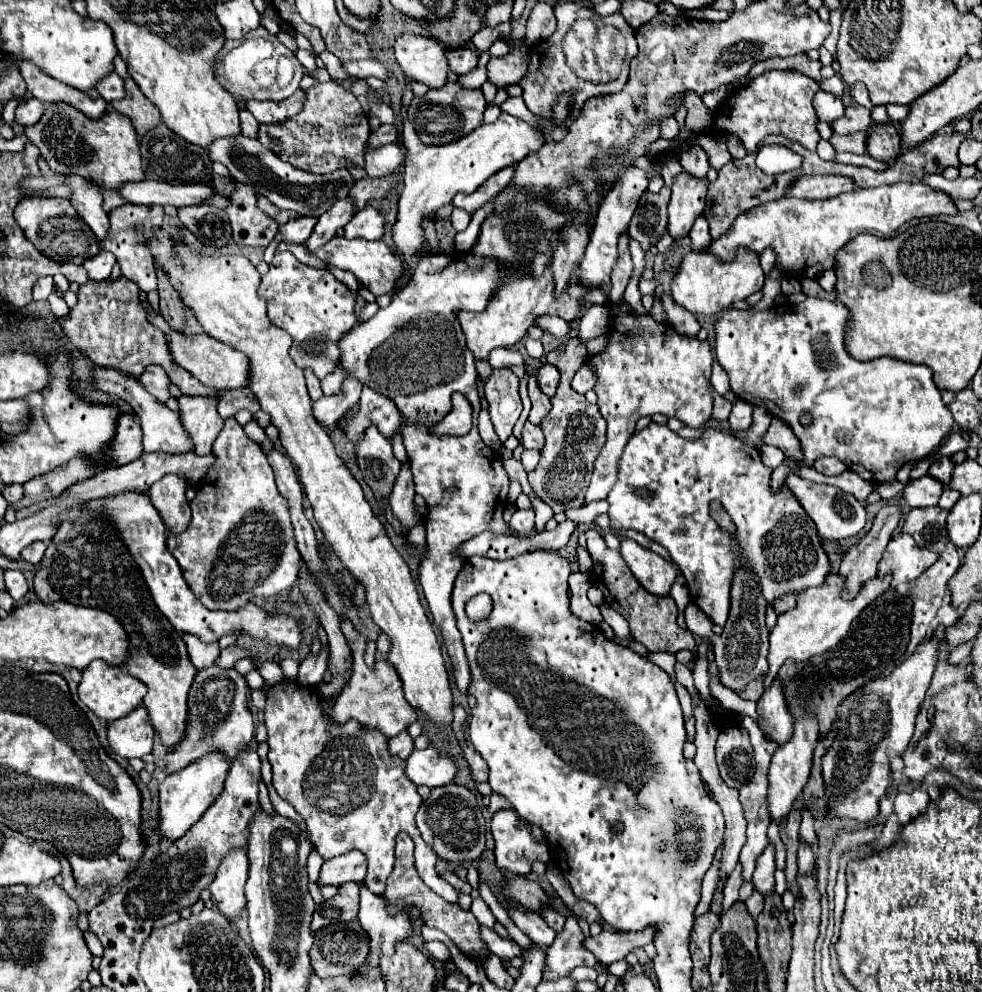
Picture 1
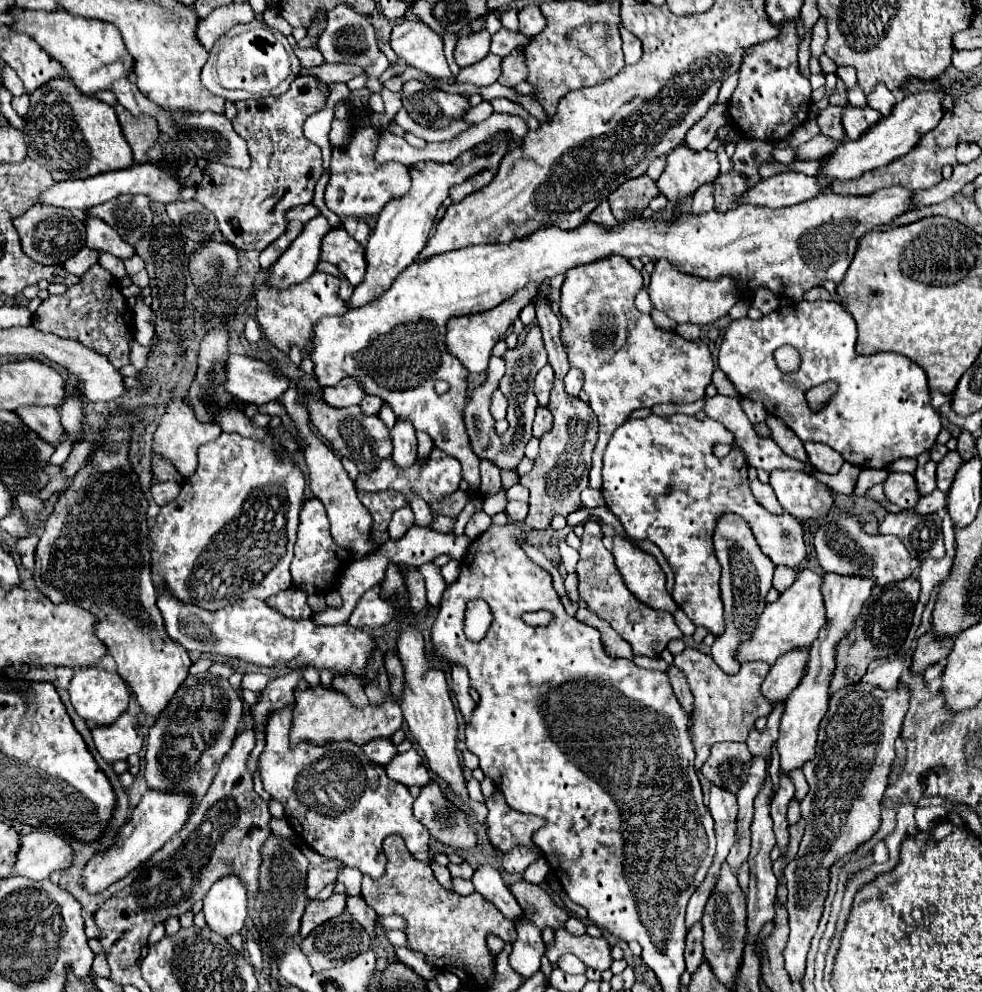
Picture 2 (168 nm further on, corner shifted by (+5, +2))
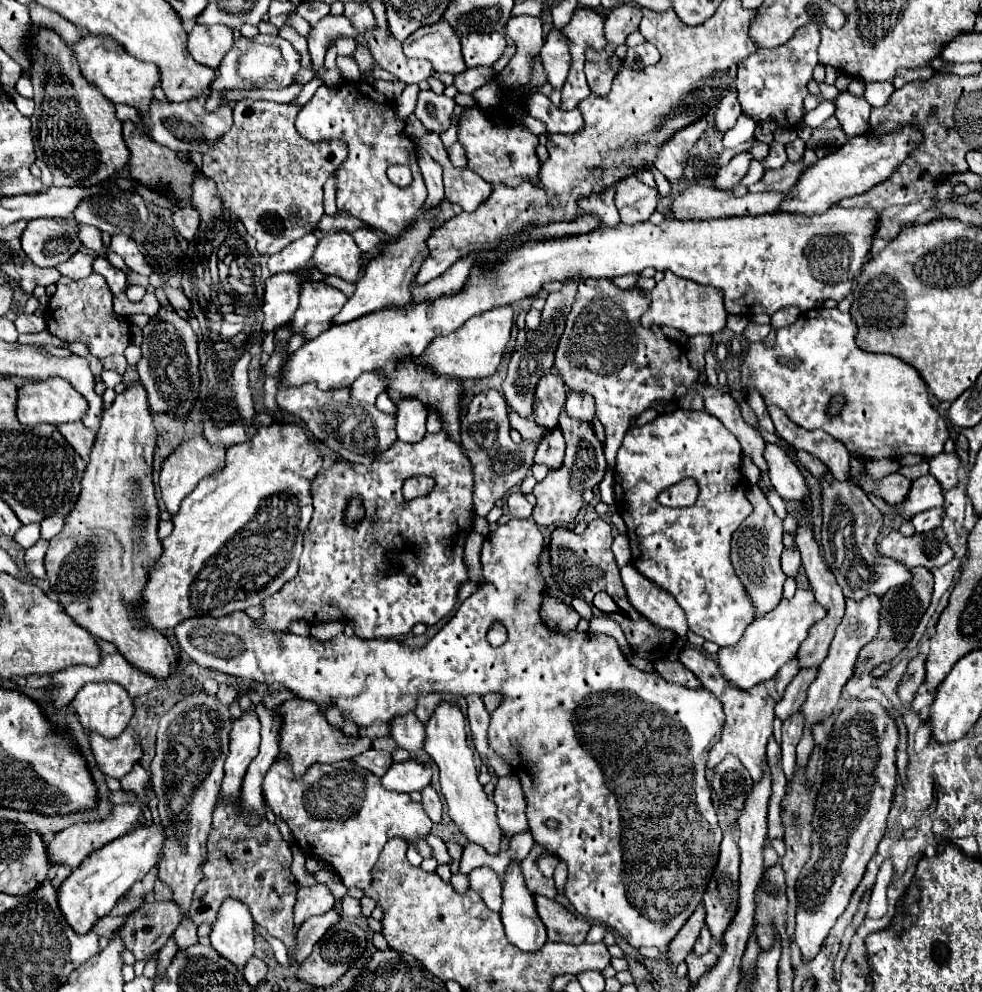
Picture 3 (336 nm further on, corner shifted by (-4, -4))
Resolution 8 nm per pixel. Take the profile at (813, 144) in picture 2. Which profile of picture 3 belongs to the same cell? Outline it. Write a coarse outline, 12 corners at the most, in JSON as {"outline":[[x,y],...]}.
{"outline":[[806,149],[796,163],[766,169],[764,181],[748,191],[790,191],[814,165],[816,153]]}

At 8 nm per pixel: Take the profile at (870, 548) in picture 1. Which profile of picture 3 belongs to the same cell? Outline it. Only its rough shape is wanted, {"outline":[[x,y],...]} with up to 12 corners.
{"outline":[[878,597],[846,599],[828,657],[808,687],[804,723],[826,721],[858,651],[876,637]]}

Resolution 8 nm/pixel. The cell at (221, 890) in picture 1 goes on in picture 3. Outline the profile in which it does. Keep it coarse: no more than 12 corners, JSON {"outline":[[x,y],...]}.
{"outline":[[224,901],[210,941],[242,969],[254,955],[254,921],[242,901]]}

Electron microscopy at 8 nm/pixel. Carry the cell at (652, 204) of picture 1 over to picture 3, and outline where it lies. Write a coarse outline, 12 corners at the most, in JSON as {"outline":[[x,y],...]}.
{"outline":[[638,177],[616,183],[616,207],[624,223],[648,221],[658,189]]}

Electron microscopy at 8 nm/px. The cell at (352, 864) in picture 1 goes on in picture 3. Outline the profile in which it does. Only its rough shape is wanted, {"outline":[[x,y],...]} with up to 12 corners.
{"outline":[[326,885],[300,887],[294,905],[294,923],[334,907]]}

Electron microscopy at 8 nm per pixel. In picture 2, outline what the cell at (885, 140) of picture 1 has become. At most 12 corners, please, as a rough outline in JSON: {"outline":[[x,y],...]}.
{"outline":[[845,105],[841,123],[849,139],[881,119],[871,107]]}

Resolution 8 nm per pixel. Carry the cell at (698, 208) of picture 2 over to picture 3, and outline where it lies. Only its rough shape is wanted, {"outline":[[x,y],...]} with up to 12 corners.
{"outline":[[750,153],[732,157],[718,169],[714,187],[728,191],[746,175]]}

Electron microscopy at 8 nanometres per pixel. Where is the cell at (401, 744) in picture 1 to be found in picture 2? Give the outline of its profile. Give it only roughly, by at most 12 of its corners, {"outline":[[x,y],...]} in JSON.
{"outline":[[373,739],[361,749],[377,765],[397,755],[391,739]]}

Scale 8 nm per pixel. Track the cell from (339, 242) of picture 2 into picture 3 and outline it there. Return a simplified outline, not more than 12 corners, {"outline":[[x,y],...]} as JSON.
{"outline":[[350,233],[320,237],[312,261],[324,275],[356,283],[360,249]]}

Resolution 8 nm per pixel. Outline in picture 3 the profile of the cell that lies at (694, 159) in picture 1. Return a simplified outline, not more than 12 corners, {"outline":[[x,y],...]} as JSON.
{"outline":[[730,91],[718,103],[714,131],[730,131],[742,107],[736,93]]}

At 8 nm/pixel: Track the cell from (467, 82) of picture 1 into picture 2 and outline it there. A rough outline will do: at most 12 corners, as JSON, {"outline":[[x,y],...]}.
{"outline":[[512,8],[503,13],[502,26],[519,30],[518,10]]}

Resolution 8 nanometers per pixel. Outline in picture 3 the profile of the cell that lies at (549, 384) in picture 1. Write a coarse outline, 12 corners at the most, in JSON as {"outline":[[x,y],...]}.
{"outline":[[546,373],[536,387],[534,421],[546,429],[558,425],[566,385]]}

